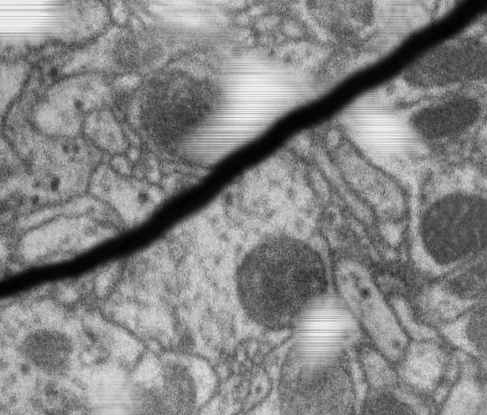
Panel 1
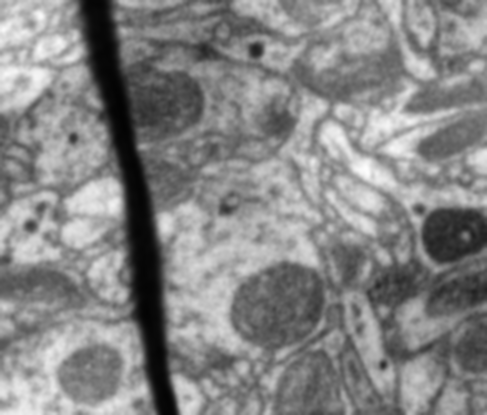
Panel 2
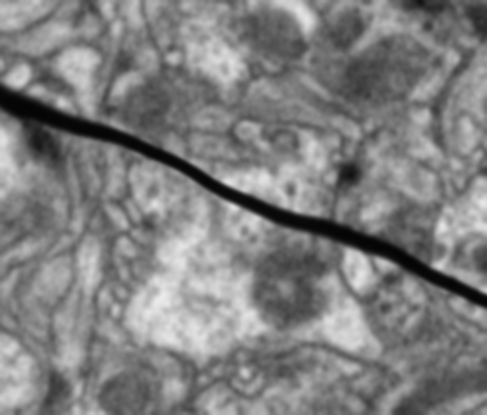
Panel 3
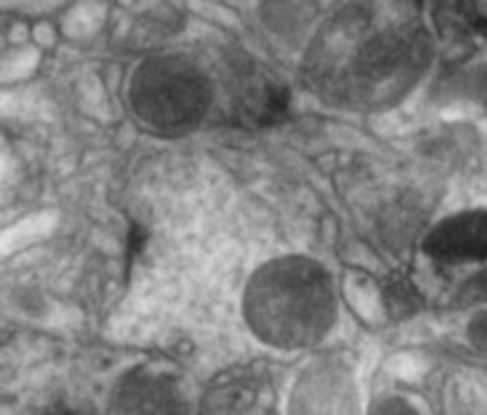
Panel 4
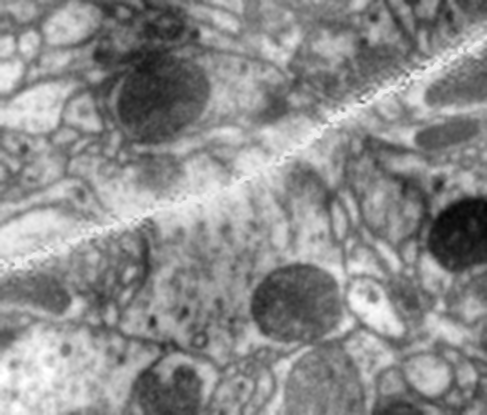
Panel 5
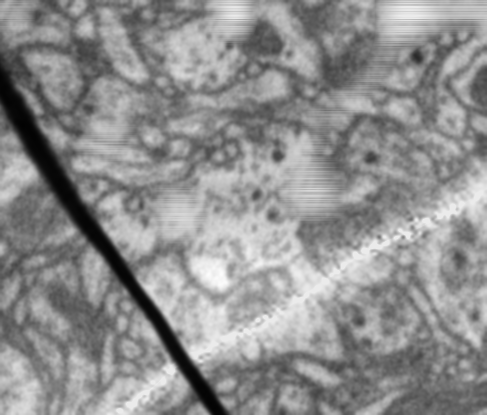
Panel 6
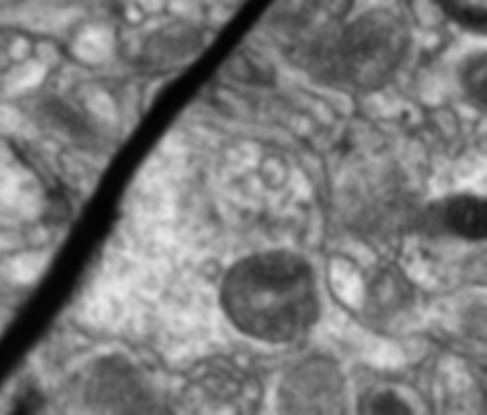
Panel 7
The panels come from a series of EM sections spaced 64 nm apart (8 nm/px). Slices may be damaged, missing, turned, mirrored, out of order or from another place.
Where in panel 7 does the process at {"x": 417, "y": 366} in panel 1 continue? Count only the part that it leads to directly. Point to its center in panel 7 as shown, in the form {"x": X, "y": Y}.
{"x": 149, "y": 290}

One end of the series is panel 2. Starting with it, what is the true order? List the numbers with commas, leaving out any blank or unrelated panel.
2, 1, 5, 4, 7, 3, 6

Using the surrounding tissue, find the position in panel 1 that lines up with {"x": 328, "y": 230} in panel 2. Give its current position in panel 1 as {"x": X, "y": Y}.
{"x": 330, "y": 213}

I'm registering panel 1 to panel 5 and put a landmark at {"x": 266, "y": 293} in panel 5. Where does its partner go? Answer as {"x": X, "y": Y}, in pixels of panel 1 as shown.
{"x": 246, "y": 272}

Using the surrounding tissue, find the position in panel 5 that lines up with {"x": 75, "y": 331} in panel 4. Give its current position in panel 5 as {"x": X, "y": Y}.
{"x": 90, "y": 323}

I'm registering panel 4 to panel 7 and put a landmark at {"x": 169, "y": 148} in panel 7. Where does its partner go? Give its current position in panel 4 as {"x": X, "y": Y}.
{"x": 196, "y": 169}

